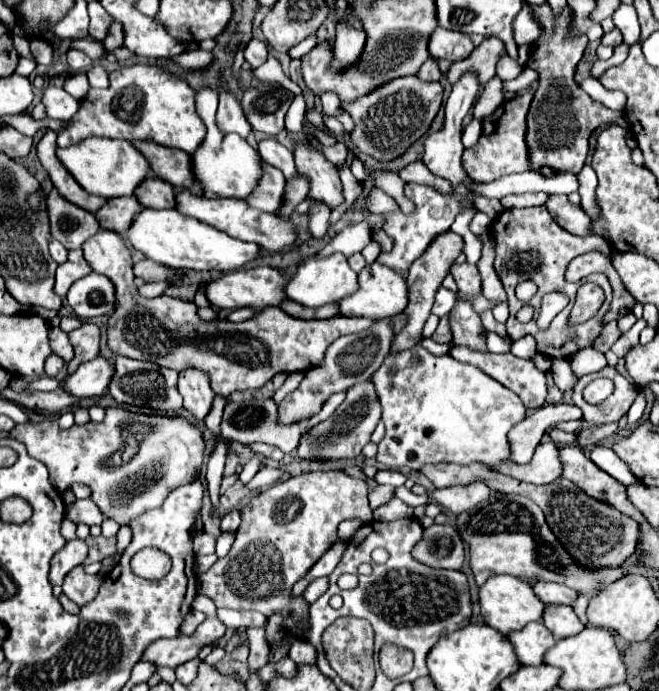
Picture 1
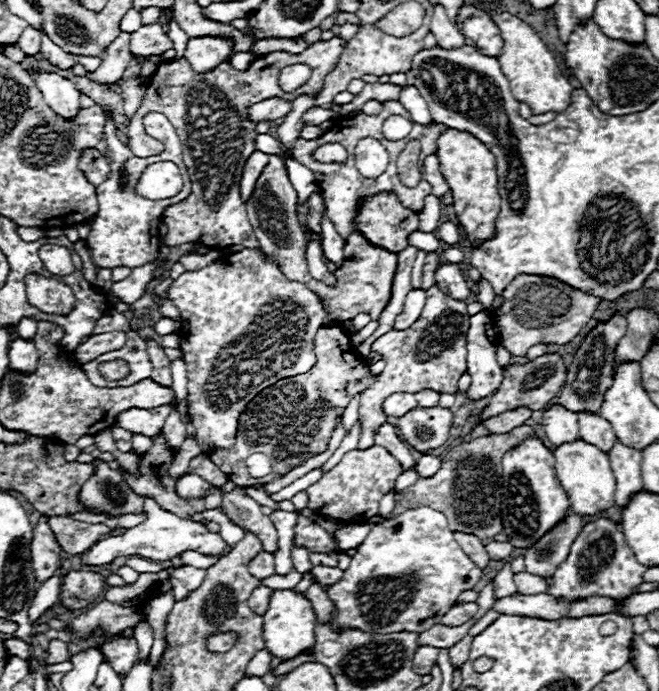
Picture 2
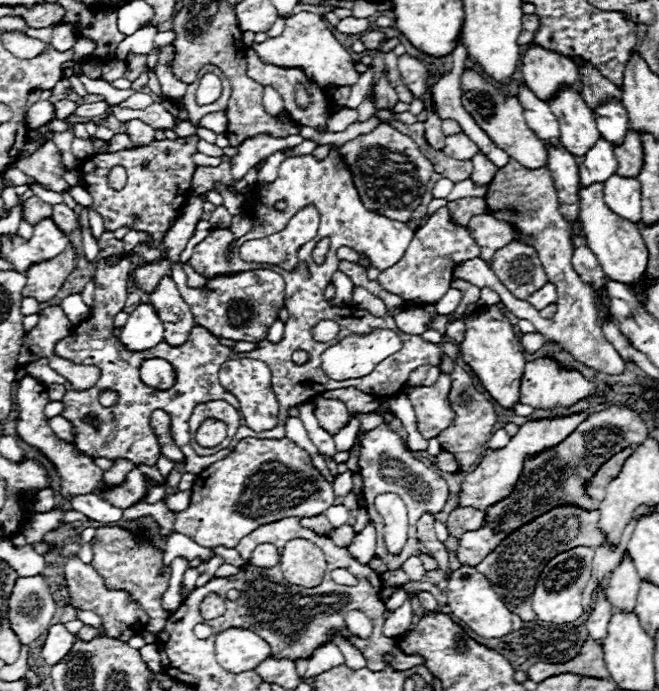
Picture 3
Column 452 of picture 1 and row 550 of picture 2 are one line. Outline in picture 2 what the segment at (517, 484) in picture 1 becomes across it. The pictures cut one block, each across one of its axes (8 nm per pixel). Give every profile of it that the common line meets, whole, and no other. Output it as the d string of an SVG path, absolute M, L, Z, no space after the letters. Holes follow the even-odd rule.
M456 532L454 536L456 536L458 544L462 544L462 550L464 550L480 568L486 568L486 566L488 566L488 560L490 560L490 558L488 558L488 554L486 554L484 544L482 544L476 536L460 534L460 532Z

